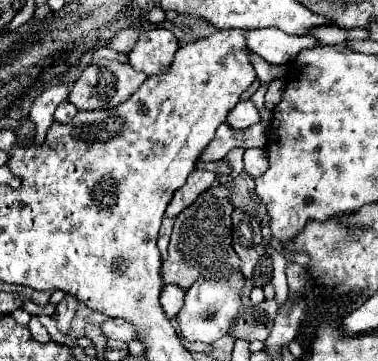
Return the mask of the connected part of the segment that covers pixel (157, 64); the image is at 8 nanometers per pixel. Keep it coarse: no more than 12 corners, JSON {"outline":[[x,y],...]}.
{"outline":[[156,27],[128,55],[136,71],[156,75],[172,63],[178,39]]}

